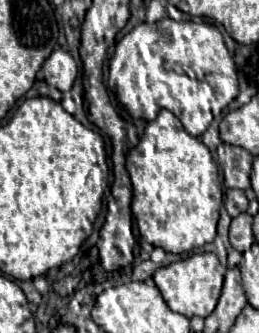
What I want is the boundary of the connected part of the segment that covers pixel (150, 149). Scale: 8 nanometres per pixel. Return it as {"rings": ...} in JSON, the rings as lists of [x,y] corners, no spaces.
{"rings":[[[160,110],[156,120],[148,122],[140,142],[126,156],[126,170],[132,180],[132,214],[136,218],[140,236],[152,246],[164,248],[166,252],[182,254],[192,248],[210,244],[216,236],[216,224],[220,206],[224,200],[222,182],[218,176],[218,166],[212,160],[210,150],[202,144],[200,138],[190,136],[182,122],[168,110]]]}

